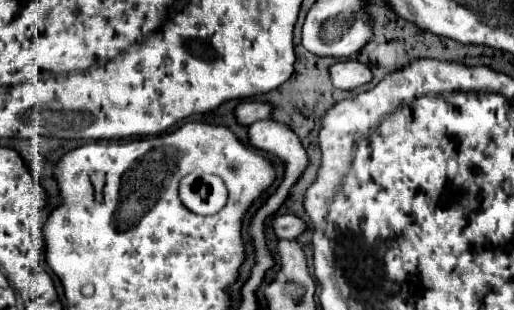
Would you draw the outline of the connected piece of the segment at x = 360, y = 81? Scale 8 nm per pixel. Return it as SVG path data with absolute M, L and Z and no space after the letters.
M339 61L331 67L331 81L337 89L357 89L373 81L373 73L367 65L359 61Z

